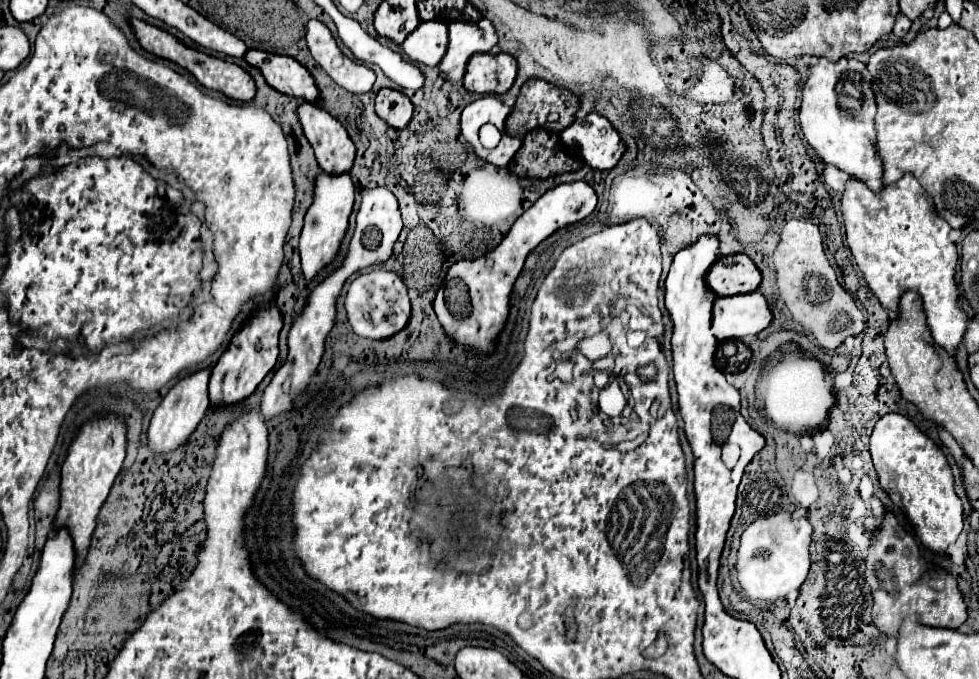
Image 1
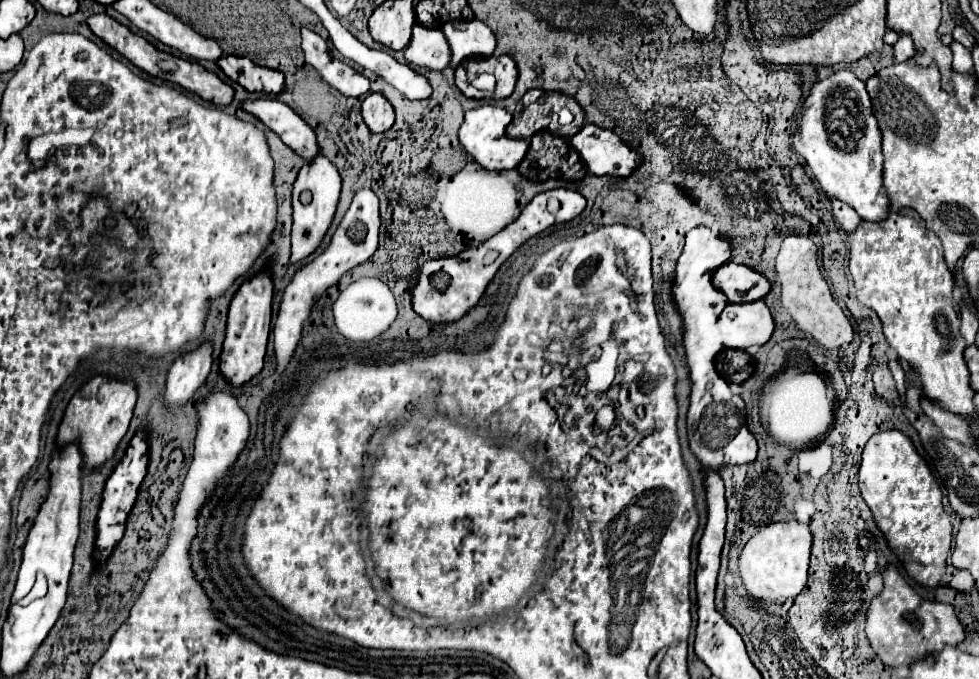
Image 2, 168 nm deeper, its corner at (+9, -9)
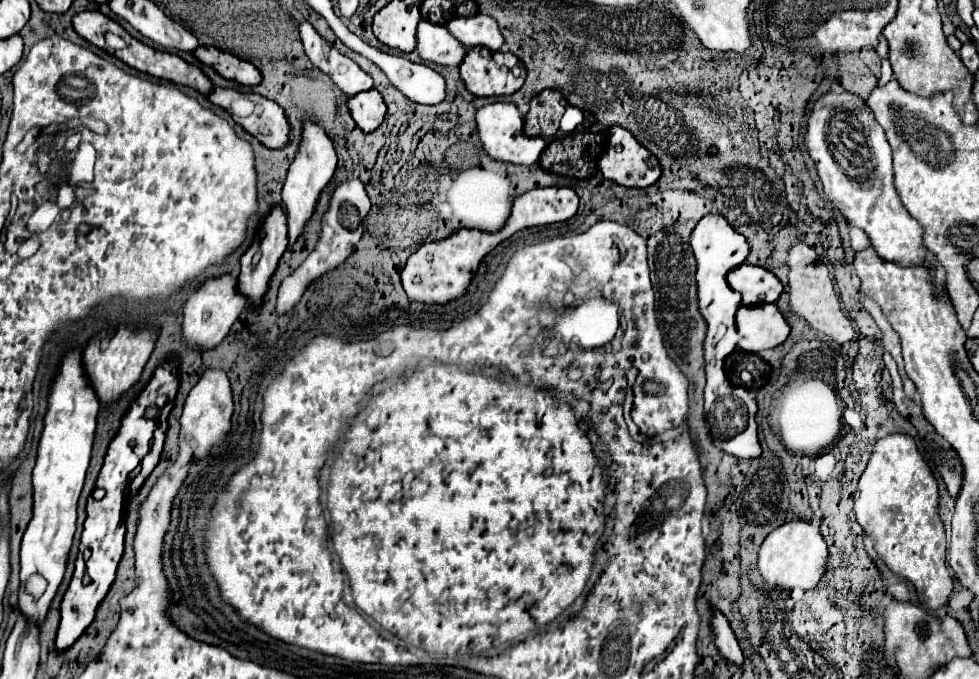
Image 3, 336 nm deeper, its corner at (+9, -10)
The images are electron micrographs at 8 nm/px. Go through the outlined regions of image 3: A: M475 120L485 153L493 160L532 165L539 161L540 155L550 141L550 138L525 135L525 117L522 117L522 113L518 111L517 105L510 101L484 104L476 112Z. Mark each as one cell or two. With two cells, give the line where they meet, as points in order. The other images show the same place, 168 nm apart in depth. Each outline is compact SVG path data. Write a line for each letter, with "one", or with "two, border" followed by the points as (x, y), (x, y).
A: one

